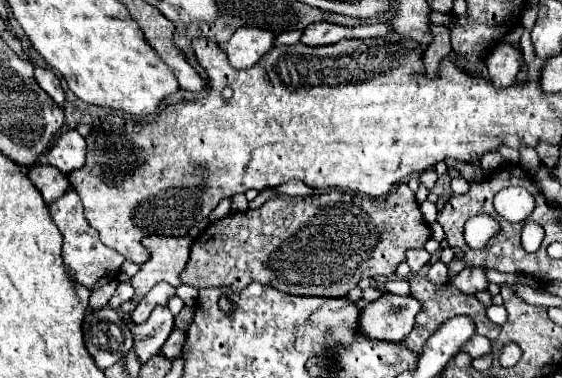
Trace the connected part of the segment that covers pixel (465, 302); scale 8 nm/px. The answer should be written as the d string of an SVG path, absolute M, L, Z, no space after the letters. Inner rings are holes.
M412 275L408 282L410 282L410 295L422 304L422 310L420 310L418 318L415 319L412 332L404 338L404 344L406 344L410 350L414 350L416 354L422 354L422 346L424 346L426 340L428 340L428 332L434 334L434 330L436 330L442 322L446 322L448 318L454 316L454 310L458 310L458 314L468 314L468 316L472 316L474 322L476 322L476 334L482 334L482 336L494 340L494 322L488 320L488 316L486 316L486 310L488 310L488 308L486 308L480 300L476 300L476 298L470 296L470 294L462 294L458 288L454 288L454 286L450 286L450 284L442 284L442 286L432 284L425 276Z

